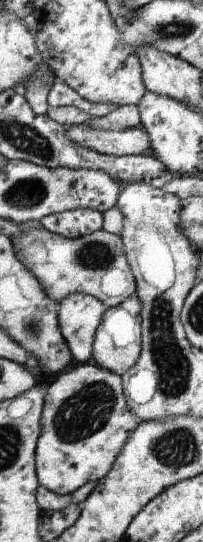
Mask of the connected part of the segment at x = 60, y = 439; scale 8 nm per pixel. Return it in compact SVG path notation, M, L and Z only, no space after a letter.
M95 362L74 363L48 386L43 431L36 448L40 483L57 494L73 494L88 482L103 480L141 421L129 408L121 375Z

